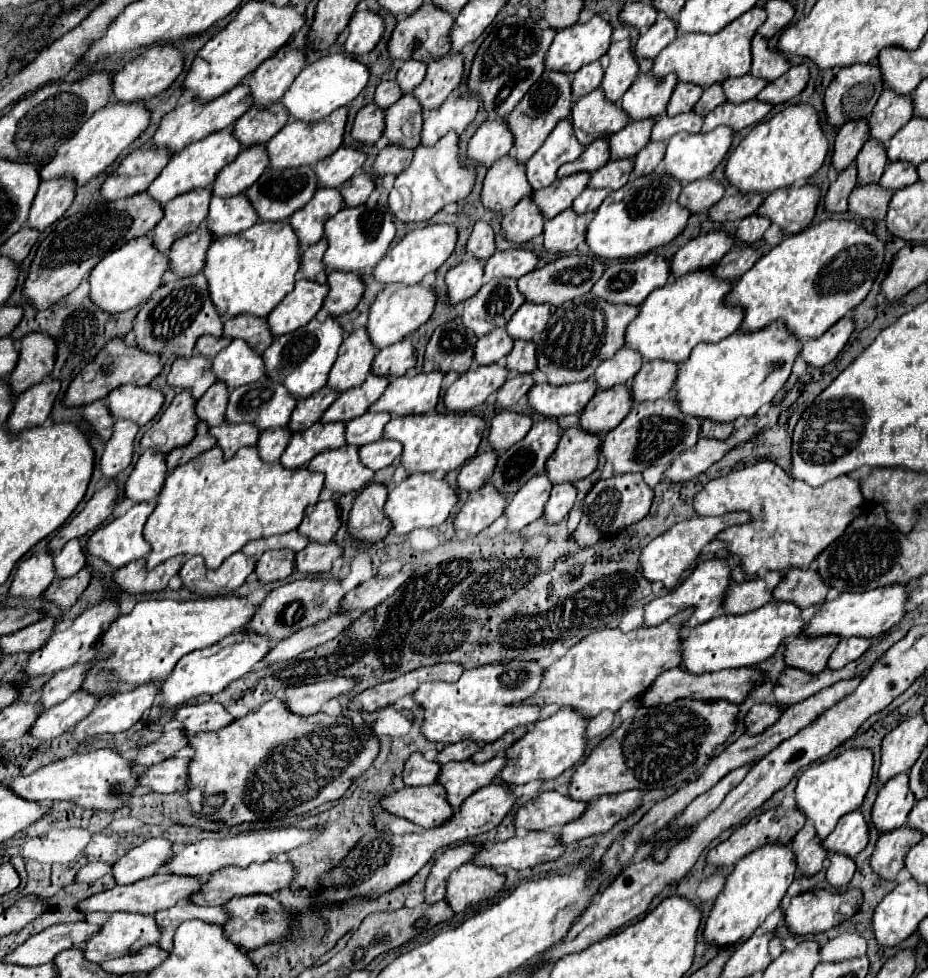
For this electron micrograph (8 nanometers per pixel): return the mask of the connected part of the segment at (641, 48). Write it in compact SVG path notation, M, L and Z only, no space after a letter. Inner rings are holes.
M658 19L648 31L644 31L634 47L638 59L654 59L658 53L676 39L676 23L672 19Z

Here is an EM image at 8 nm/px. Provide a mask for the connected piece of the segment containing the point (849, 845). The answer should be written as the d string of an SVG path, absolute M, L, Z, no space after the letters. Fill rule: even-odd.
M852 811L840 819L836 829L822 841L822 847L828 853L844 853L854 857L860 853L868 843L868 825L860 811Z

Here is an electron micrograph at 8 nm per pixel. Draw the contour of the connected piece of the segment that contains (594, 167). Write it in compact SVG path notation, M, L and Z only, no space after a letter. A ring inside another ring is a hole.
M600 137L584 149L584 155L572 163L564 163L558 169L558 177L568 177L574 173L594 173L610 161L608 155L608 137Z

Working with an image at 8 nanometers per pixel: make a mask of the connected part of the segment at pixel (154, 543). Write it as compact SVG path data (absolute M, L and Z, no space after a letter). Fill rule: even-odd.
M212 447L204 455L198 455L186 465L180 465L168 473L166 483L158 495L156 509L144 525L144 539L152 547L150 555L146 557L146 569L150 571L176 555L200 555L208 569L216 569L224 559L240 551L250 541L294 531L304 517L304 509L318 501L322 483L324 475L310 473L306 467L288 471L280 463L264 463L258 457L256 447L244 447L228 461L222 459L220 447Z

